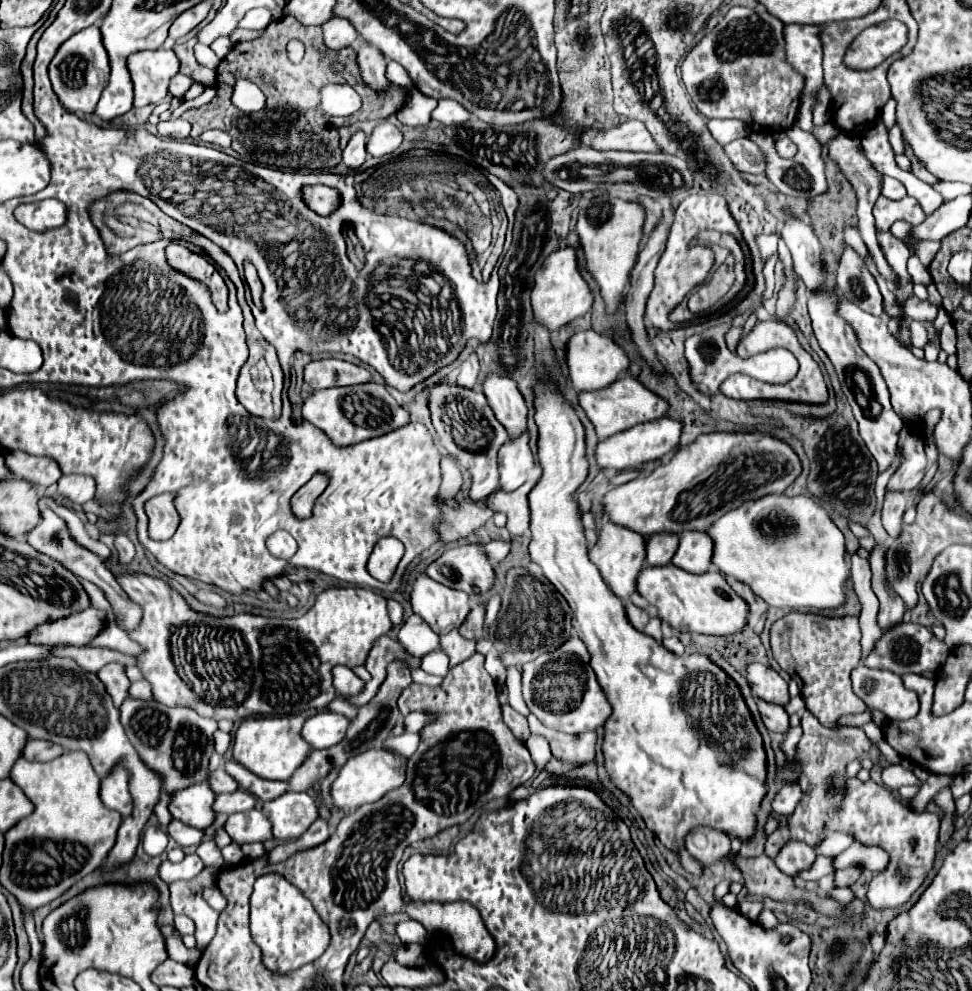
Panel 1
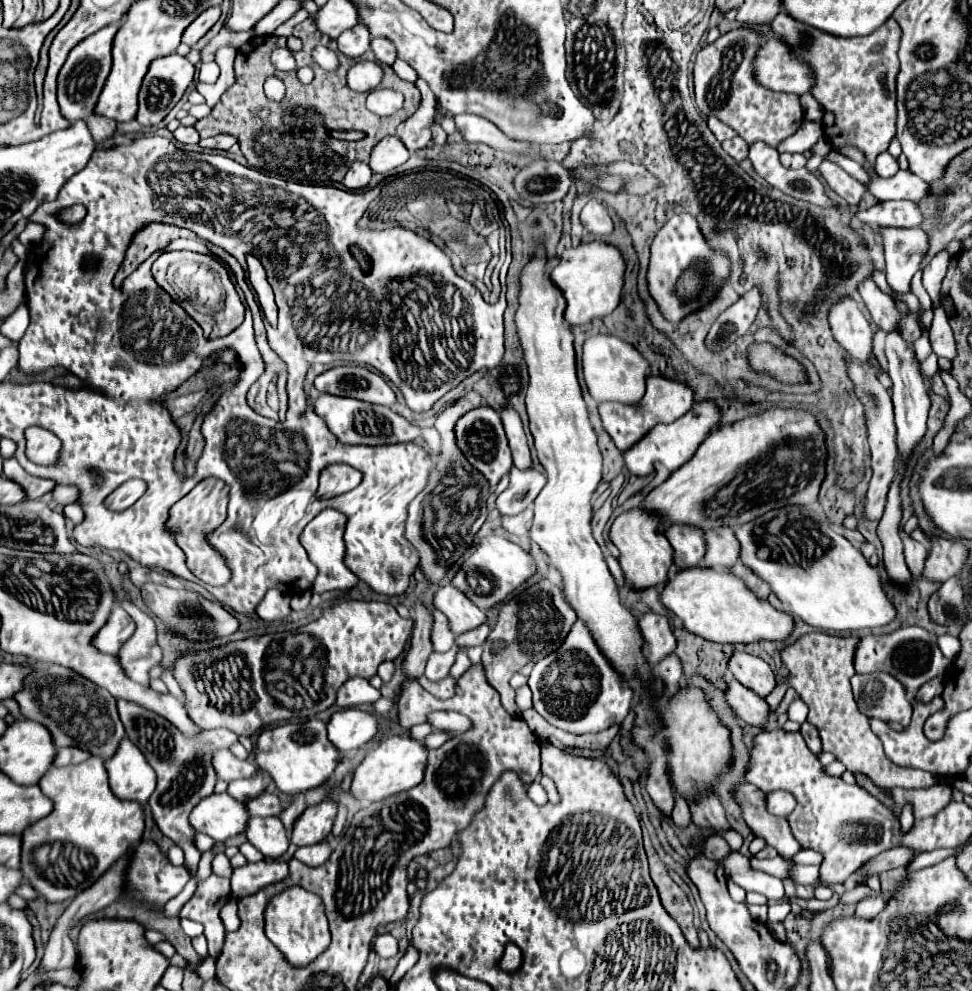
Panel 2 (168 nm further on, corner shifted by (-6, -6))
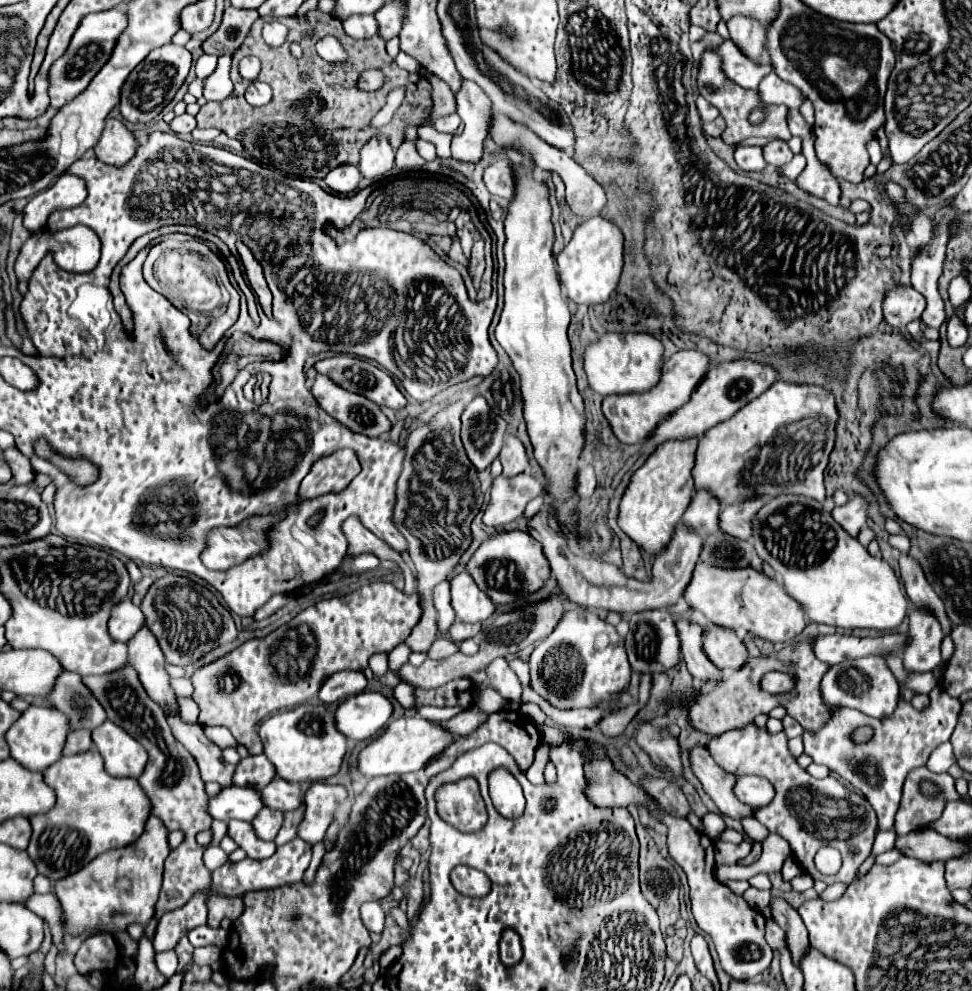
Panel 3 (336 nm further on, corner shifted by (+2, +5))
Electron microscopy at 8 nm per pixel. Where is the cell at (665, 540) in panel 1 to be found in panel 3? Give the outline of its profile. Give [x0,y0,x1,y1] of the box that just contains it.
[678,491,718,539]

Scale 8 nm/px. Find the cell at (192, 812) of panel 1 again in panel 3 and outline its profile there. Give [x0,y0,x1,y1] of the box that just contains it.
[208,785,264,823]

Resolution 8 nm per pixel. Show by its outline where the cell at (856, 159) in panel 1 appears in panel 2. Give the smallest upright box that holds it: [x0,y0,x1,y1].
[818,160,866,204]

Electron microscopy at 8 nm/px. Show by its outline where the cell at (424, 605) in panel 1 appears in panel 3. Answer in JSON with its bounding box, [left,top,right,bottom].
[448,571,494,623]

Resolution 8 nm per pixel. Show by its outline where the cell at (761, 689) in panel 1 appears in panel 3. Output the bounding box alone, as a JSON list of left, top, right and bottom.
[704,625,748,669]

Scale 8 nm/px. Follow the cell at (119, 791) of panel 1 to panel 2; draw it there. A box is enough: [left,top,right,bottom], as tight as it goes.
[106,738,156,806]

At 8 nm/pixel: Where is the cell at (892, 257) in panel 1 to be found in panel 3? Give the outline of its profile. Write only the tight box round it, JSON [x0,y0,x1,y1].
[734,145,766,171]

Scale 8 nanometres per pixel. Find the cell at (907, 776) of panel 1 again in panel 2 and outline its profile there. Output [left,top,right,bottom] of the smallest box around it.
[892,784,952,818]

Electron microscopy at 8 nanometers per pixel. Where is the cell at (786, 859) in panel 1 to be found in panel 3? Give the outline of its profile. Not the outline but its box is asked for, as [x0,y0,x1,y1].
[690,747,754,821]

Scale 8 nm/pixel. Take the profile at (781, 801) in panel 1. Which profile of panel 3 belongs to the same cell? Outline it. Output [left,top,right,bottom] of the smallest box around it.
[734,775,774,807]

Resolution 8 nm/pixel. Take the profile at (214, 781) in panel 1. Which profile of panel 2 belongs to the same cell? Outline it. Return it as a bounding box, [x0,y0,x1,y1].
[228,768,266,802]

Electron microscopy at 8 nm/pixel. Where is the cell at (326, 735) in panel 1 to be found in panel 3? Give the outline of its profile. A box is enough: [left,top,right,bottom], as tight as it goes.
[334,691,392,741]

